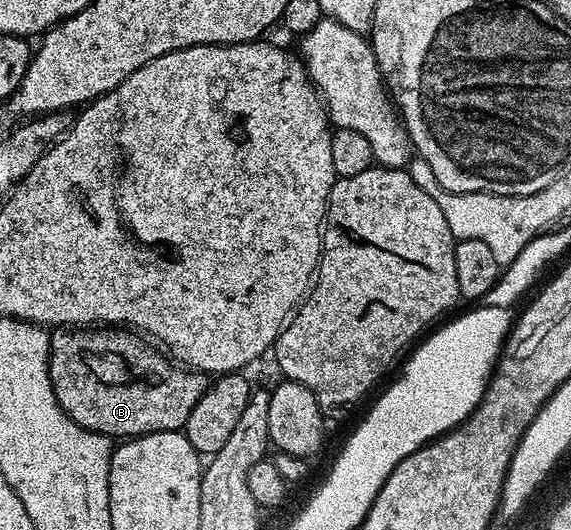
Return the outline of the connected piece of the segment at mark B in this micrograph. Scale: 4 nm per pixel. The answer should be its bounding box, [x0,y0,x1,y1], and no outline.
[50,327,207,439]

